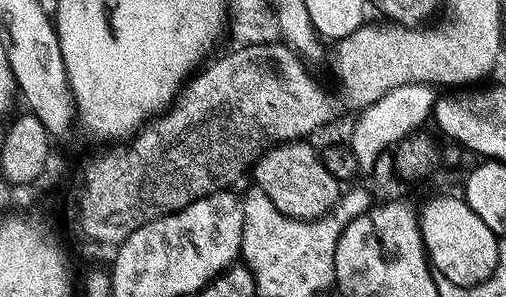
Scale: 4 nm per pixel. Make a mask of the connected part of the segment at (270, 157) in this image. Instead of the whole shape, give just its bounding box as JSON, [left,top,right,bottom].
[251,140,343,221]

